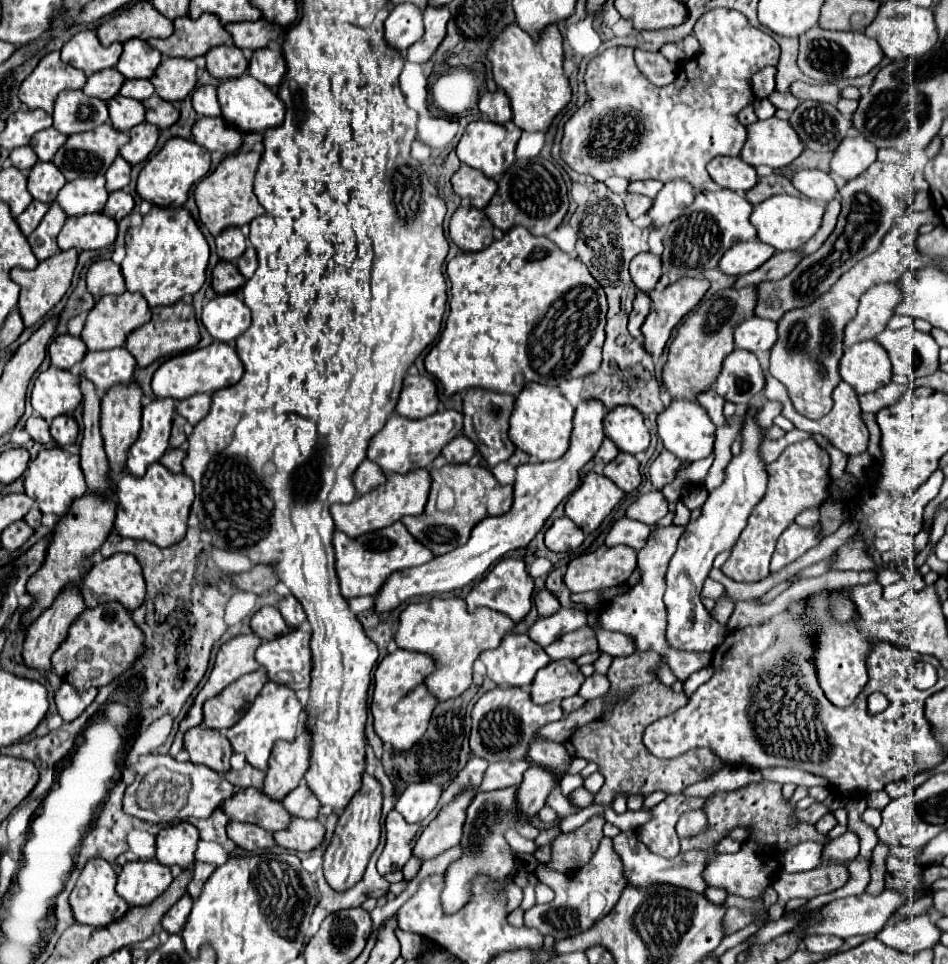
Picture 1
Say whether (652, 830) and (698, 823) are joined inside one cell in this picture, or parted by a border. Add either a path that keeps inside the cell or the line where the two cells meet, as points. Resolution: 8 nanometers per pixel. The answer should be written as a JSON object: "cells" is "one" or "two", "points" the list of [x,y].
{"cells":"two","points":[[678,840],[675,827],[680,816],[692,810],[703,809]]}

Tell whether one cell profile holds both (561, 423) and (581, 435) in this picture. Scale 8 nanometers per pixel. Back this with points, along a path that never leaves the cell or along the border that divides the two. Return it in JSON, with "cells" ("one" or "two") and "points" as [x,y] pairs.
{"cells":"two","points":[[539,461],[558,460],[568,451],[573,430],[574,406]]}

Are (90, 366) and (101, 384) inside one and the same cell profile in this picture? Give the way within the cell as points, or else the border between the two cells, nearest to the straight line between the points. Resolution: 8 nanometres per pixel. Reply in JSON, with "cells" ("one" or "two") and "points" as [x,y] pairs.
{"cells":"one","points":[[93,376]]}

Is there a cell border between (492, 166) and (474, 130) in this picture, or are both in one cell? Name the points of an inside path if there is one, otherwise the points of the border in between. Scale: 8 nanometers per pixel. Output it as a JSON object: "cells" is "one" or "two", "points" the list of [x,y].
{"cells":"one","points":[[484,159]]}

